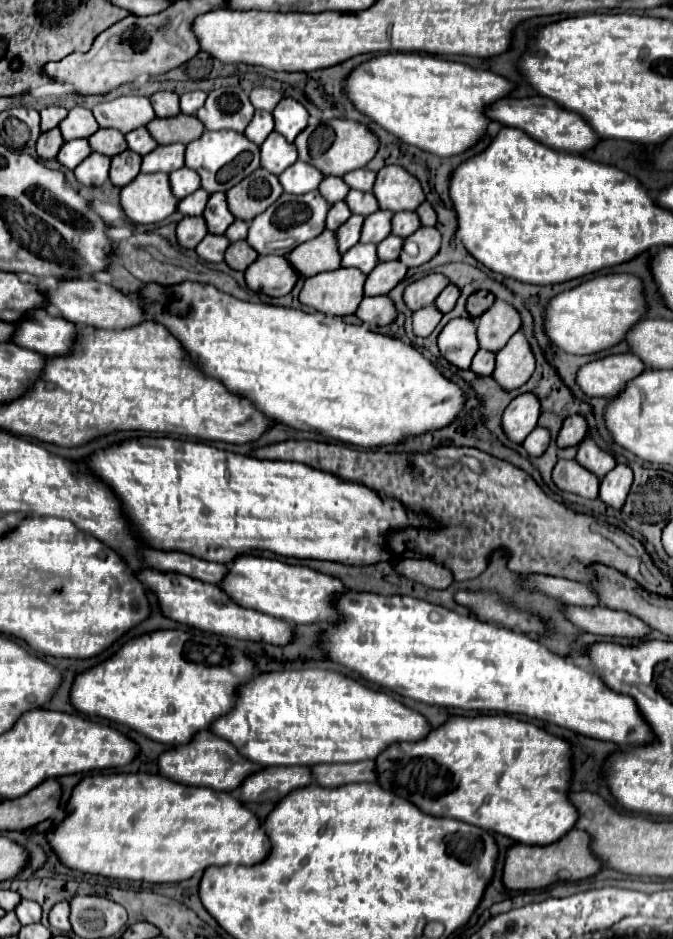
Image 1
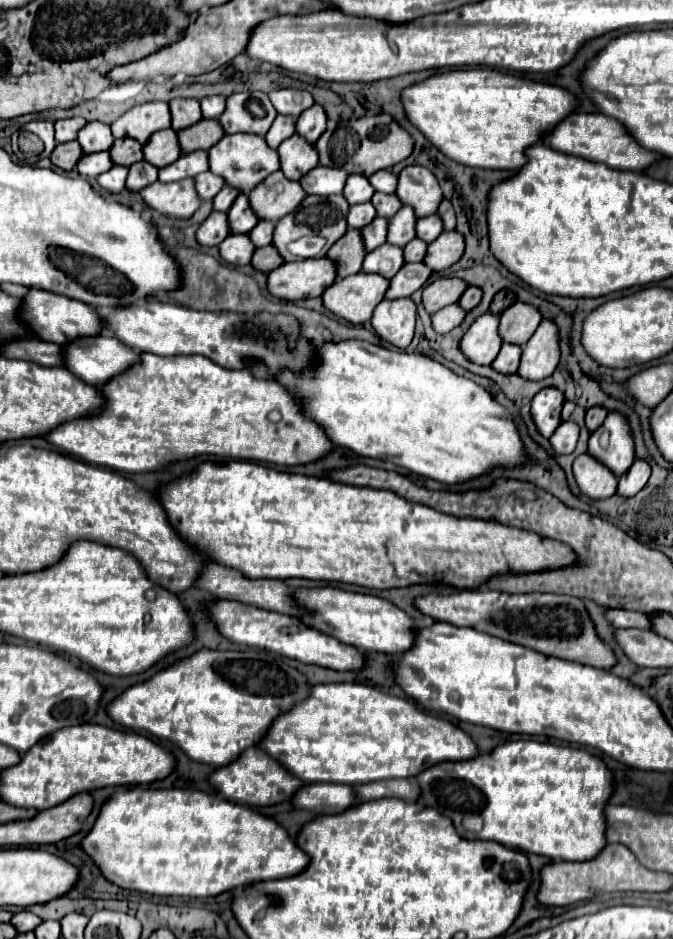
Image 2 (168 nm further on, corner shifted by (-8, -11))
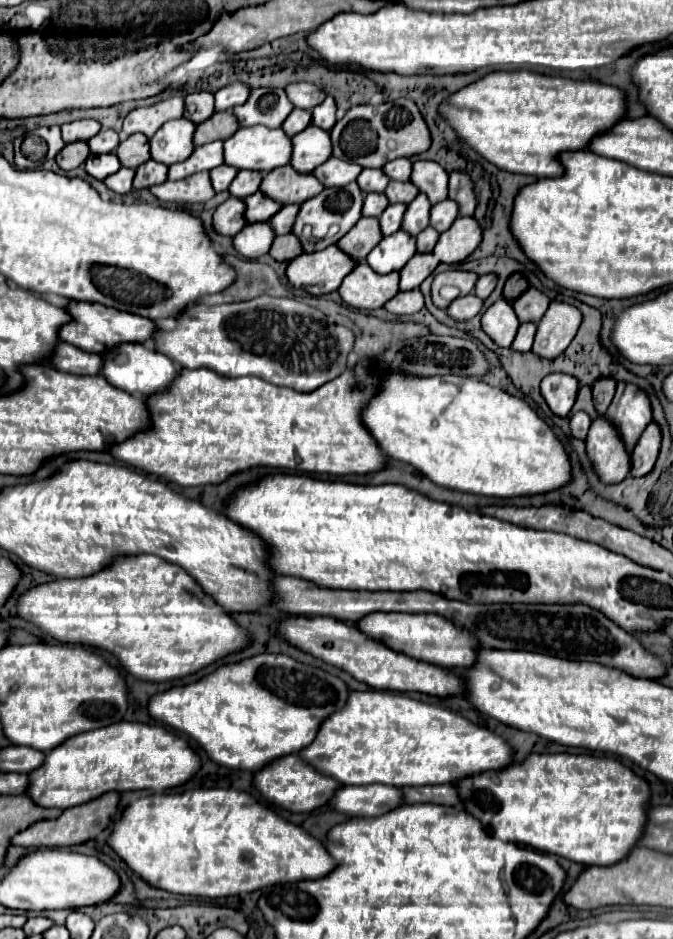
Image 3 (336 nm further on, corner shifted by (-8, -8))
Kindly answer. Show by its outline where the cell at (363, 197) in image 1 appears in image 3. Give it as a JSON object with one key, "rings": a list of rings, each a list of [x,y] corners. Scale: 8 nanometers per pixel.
{"rings":[[[391,180],[389,186],[387,186],[387,190],[385,190],[385,194],[387,194],[387,198],[389,198],[391,204],[395,204],[395,202],[409,204],[411,200],[415,200],[415,196],[419,194],[419,190],[411,182],[395,182],[395,180]]]}

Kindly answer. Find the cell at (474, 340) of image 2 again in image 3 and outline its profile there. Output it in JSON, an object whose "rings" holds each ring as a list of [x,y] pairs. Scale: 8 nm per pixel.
{"rings":[[[499,298],[485,314],[483,314],[483,330],[499,344],[509,348],[513,344],[513,338],[519,330],[519,318],[515,316],[513,304],[505,298]]]}

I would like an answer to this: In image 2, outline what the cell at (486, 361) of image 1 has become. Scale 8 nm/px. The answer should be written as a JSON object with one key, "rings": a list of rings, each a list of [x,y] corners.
{"rings":[[[503,343],[497,359],[491,363],[491,367],[503,375],[511,375],[517,371],[519,367],[519,359],[521,359],[521,347],[519,345],[509,345]]]}

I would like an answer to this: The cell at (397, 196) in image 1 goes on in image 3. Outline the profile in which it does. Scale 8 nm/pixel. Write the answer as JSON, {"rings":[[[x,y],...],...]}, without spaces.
{"rings":[[[433,160],[413,162],[411,182],[429,196],[431,204],[437,204],[447,198],[447,180],[449,180],[449,174],[441,164]]]}

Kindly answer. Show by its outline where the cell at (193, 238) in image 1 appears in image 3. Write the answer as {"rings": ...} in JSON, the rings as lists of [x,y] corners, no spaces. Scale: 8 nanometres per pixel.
{"rings":[[[233,196],[229,200],[225,200],[213,216],[213,226],[219,234],[225,234],[225,236],[235,236],[241,228],[245,228],[247,218],[245,218],[243,200],[233,198]]]}

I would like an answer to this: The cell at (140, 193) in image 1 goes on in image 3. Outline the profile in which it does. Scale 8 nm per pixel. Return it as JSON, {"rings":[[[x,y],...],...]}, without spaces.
{"rings":[[[197,172],[185,180],[179,182],[165,182],[159,186],[153,186],[151,192],[161,202],[177,202],[177,204],[197,204],[207,202],[215,196],[215,190],[211,188],[209,172]]]}

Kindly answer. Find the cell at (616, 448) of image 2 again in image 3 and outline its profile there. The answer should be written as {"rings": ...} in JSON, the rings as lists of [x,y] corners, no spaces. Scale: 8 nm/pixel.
{"rings":[[[619,382],[617,394],[607,410],[607,418],[619,428],[625,446],[633,450],[641,432],[653,420],[649,396],[635,384]]]}

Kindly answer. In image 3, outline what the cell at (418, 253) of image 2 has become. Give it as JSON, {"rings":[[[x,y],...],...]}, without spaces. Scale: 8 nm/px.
{"rings":[[[425,228],[419,236],[417,236],[417,252],[431,252],[435,248],[439,240],[439,232],[435,232],[435,228]]]}

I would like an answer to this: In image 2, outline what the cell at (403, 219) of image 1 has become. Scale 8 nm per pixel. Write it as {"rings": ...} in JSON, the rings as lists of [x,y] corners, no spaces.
{"rings":[[[429,215],[429,217],[417,219],[417,227],[415,229],[417,229],[417,237],[419,239],[423,239],[425,243],[431,243],[443,231],[443,223],[441,223],[439,215]]]}

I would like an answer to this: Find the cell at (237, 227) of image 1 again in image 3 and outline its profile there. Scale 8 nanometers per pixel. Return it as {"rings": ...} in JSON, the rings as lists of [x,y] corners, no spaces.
{"rings":[[[289,204],[289,206],[283,206],[269,222],[273,226],[273,230],[277,234],[289,234],[293,224],[295,224],[295,216],[299,212],[299,204]]]}

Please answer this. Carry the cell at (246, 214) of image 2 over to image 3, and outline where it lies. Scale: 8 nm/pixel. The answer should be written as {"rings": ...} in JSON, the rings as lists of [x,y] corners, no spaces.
{"rings":[[[255,192],[251,196],[245,198],[247,204],[247,220],[249,222],[267,222],[271,216],[275,216],[275,212],[279,212],[283,208],[283,204],[263,196],[263,192]]]}

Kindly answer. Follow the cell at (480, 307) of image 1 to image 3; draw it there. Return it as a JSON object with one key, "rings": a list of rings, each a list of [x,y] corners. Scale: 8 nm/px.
{"rings":[[[515,272],[515,274],[511,274],[511,276],[507,278],[505,288],[503,288],[503,296],[513,302],[513,300],[519,298],[527,288],[529,288],[529,282],[525,280],[525,276],[519,274],[519,272]]]}

